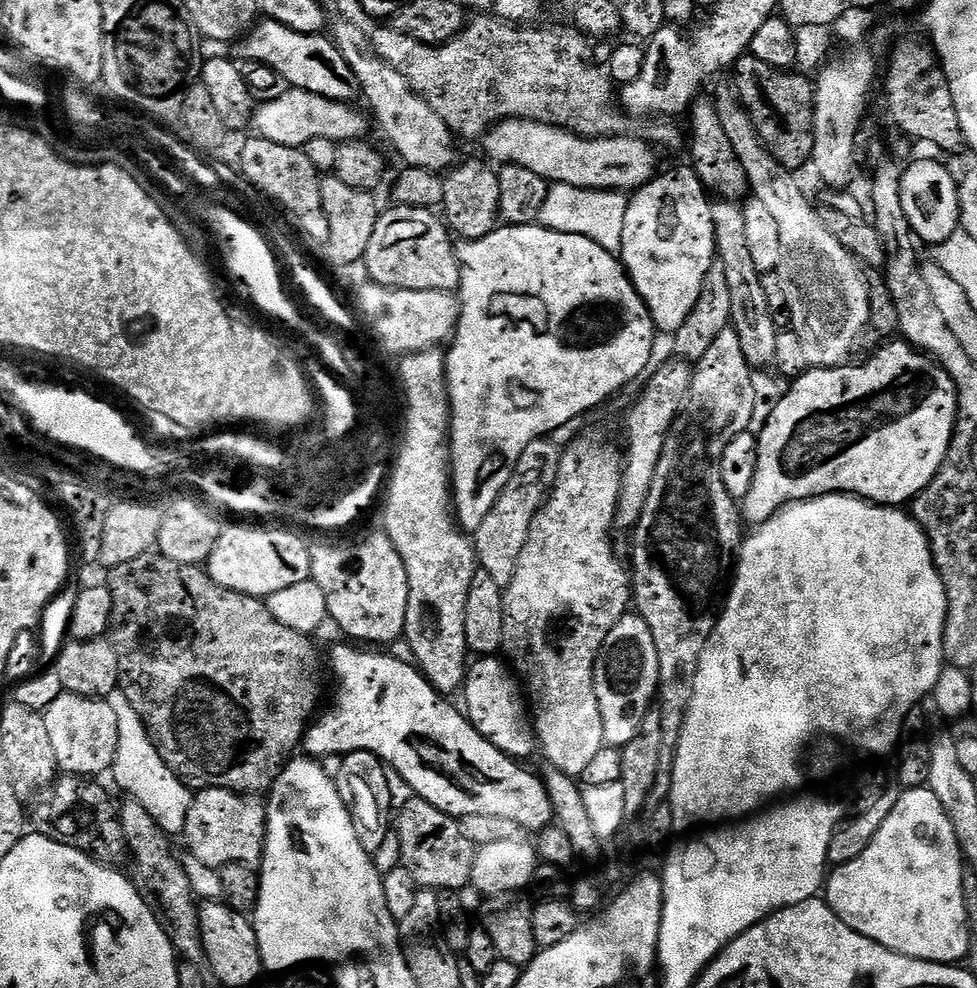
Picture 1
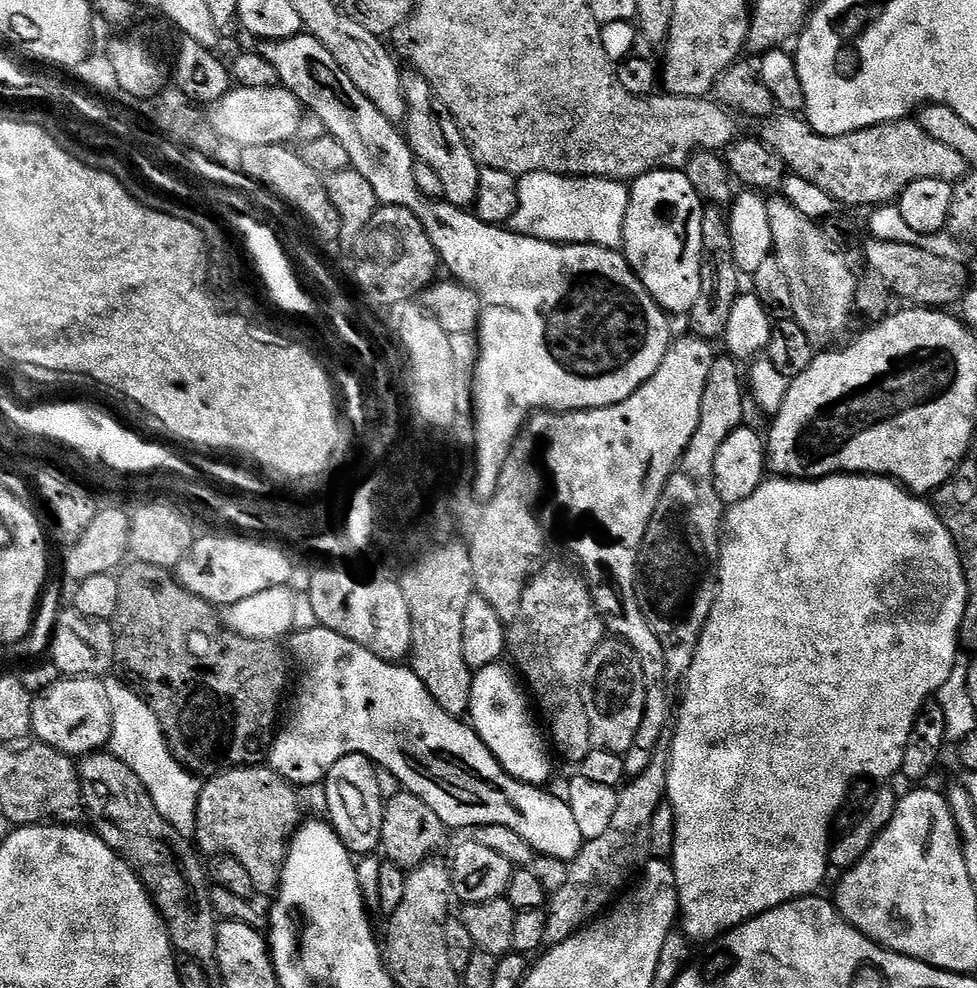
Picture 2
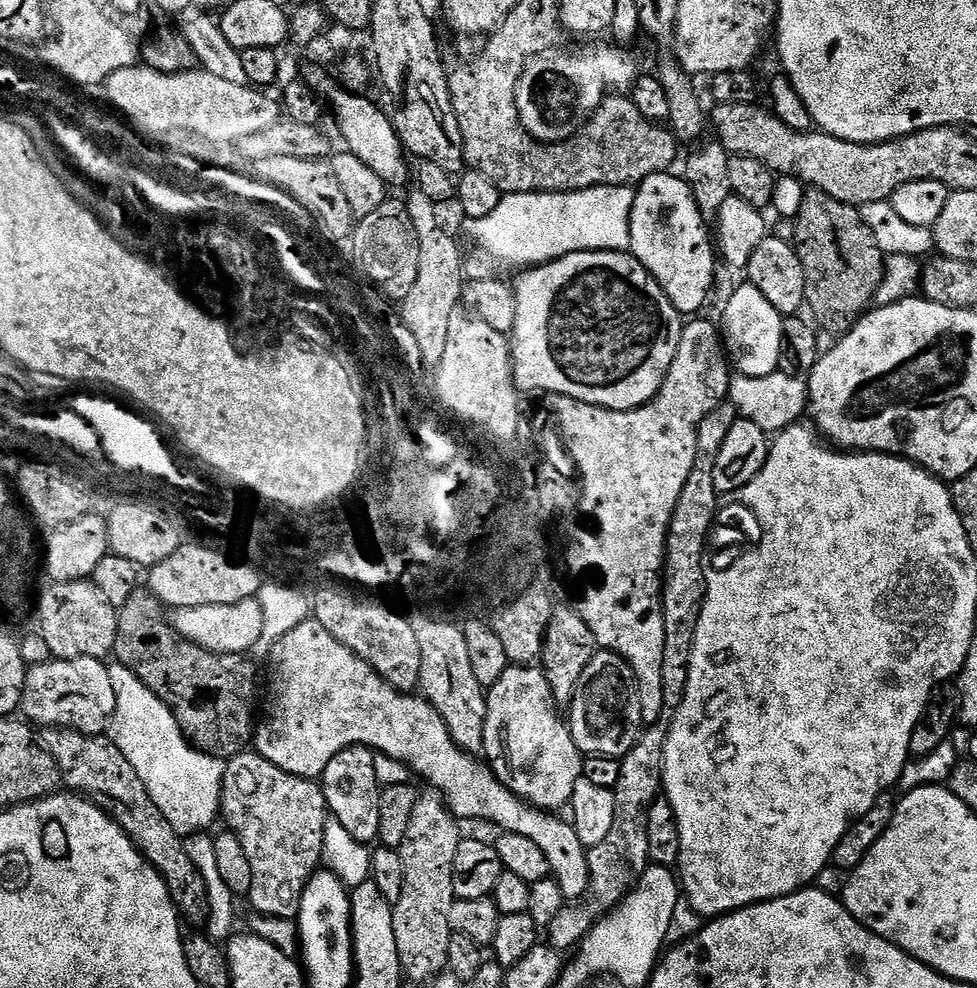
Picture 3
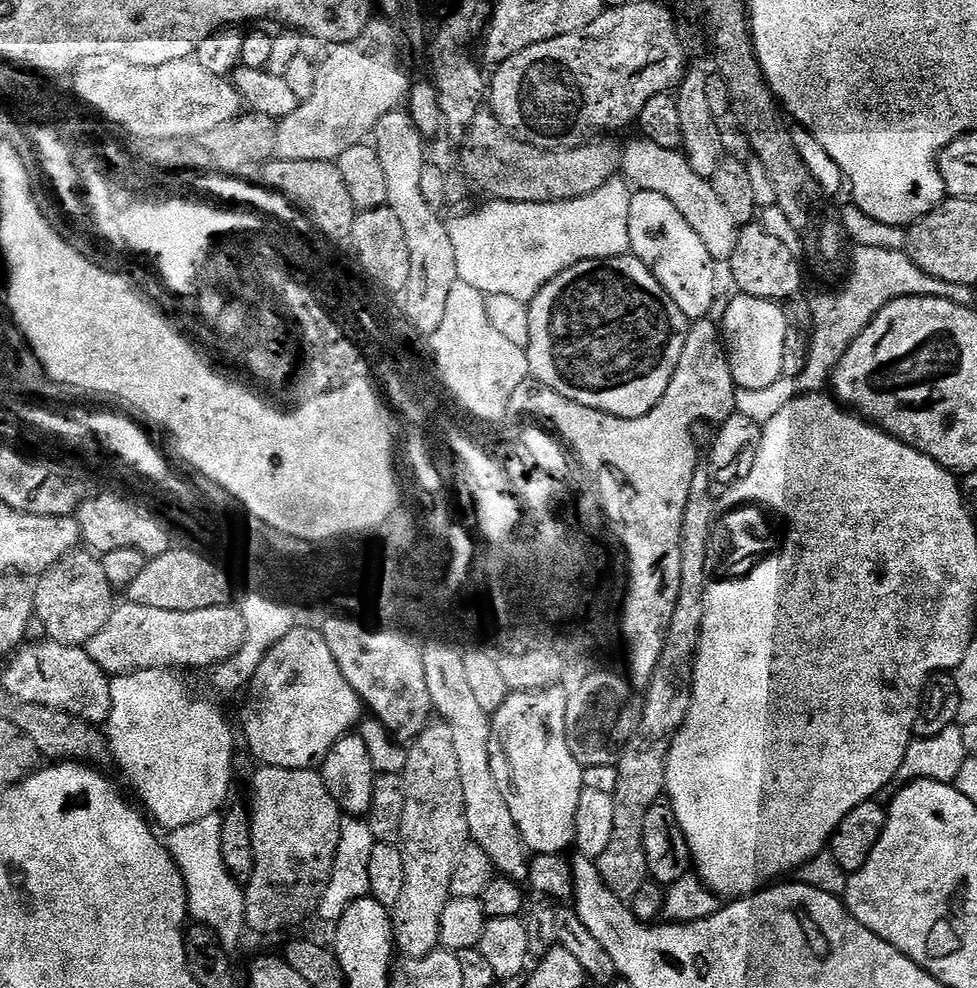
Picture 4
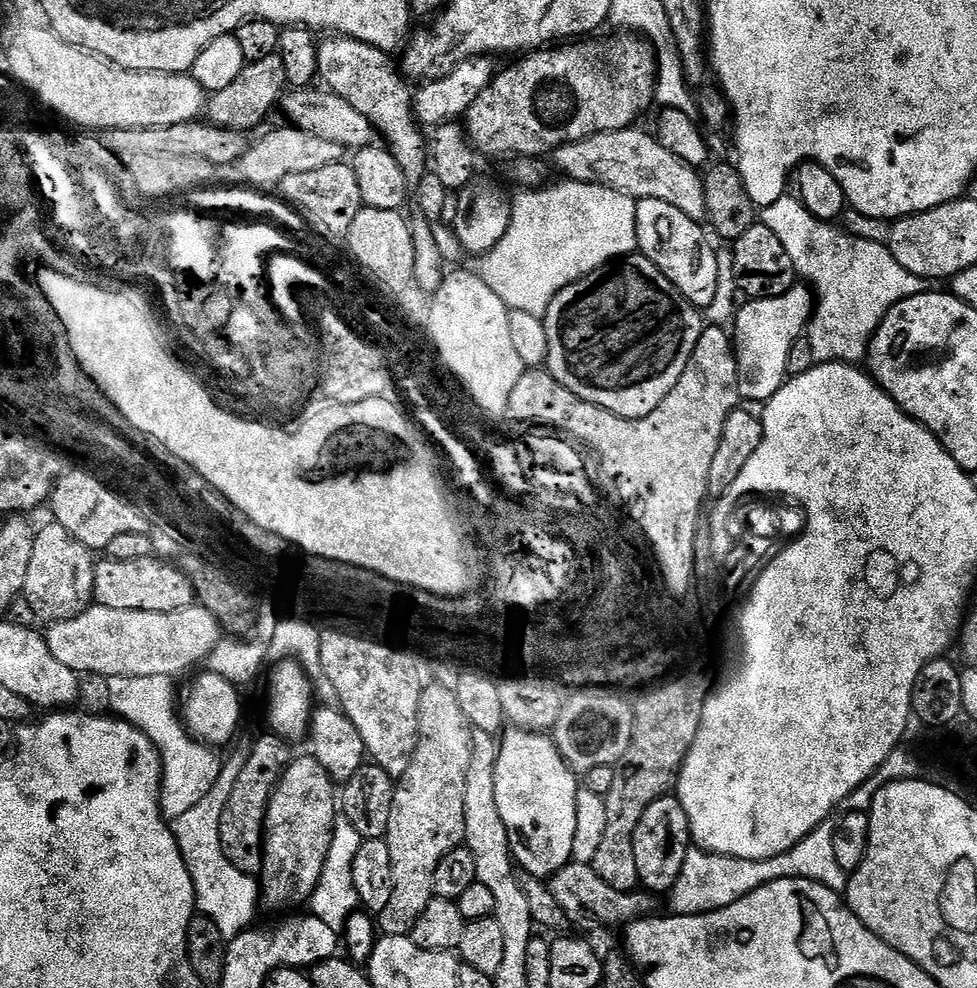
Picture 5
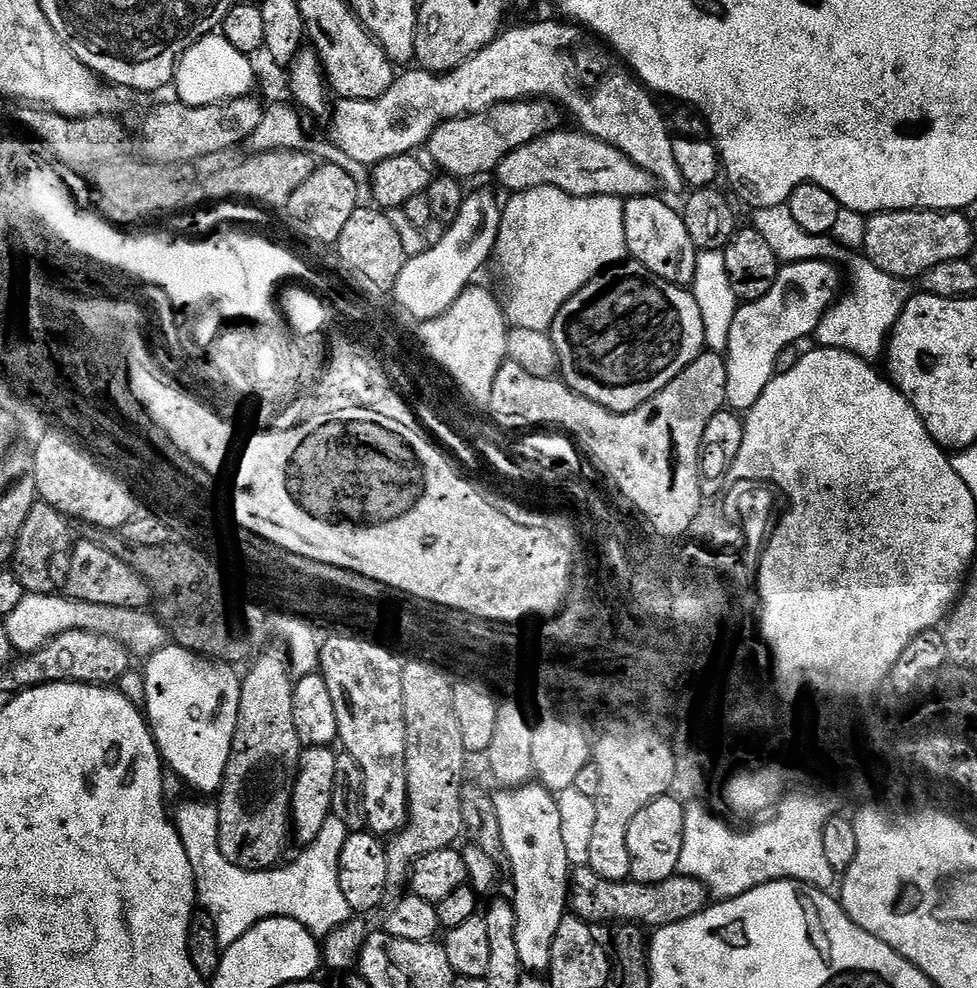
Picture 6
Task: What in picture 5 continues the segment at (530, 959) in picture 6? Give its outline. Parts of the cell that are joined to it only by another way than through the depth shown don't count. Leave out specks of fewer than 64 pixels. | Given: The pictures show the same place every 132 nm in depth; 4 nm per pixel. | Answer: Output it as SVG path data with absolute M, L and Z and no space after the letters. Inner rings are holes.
M515 726L509 727L509 732L505 734L504 740L499 741L498 751L496 754L496 773L494 774L494 798L498 800L498 814L502 816L502 826L506 826L506 834L508 841L512 847L513 861L521 869L528 871L534 876L541 878L551 878L558 870L562 870L562 866L566 866L572 860L572 851L574 850L574 825L576 818L576 794L578 791L578 776L573 772L564 759L558 754L556 745L552 743L547 735L541 734L539 731L524 731L523 728Z

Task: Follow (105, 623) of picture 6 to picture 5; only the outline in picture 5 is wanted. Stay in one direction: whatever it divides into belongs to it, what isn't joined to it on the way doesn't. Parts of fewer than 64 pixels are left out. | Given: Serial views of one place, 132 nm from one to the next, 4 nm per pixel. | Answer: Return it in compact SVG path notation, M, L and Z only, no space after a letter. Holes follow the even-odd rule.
M96 604L69 620L59 620L46 628L46 639L50 654L70 666L78 674L93 672L96 676L170 676L179 677L179 672L192 668L196 663L207 661L214 646L222 639L220 623L210 614L210 610L193 606L173 612L143 612L142 610L110 610Z

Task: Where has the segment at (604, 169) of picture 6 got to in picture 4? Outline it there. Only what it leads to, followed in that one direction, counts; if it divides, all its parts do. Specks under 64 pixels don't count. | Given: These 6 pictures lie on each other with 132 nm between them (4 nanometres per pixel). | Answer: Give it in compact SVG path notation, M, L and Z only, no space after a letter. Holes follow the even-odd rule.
M635 138L622 148L620 158L620 172L623 179L633 189L641 192L653 192L662 194L669 202L674 202L676 209L690 222L694 234L702 238L706 250L710 250L710 258L717 262L728 262L738 246L738 238L741 225L734 222L734 218L726 210L726 205L714 194L714 186L711 179L694 174L694 170L688 168L688 160L683 151L667 148L666 146L654 146L654 142L643 138Z

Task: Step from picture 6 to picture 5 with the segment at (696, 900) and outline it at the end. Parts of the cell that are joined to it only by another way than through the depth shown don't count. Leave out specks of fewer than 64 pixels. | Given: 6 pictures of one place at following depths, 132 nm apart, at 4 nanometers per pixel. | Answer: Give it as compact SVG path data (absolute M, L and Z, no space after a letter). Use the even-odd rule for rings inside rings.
M569 862L566 866L562 866L562 870L558 870L551 876L547 881L547 886L550 894L554 894L558 906L562 906L573 929L585 928L588 932L594 931L595 928L618 927L617 929L619 929L621 926L631 924L634 920L643 920L657 911L657 897L652 892L614 890L614 886L610 886L606 882L602 882L602 878L598 878L598 874L592 869L591 864Z

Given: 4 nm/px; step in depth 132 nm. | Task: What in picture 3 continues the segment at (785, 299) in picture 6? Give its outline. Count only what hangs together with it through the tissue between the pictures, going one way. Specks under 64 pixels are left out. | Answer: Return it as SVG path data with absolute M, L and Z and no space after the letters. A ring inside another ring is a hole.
M744 282L733 292L724 308L720 324L727 355L741 375L765 377L779 369L781 339L784 336L783 315L751 282Z

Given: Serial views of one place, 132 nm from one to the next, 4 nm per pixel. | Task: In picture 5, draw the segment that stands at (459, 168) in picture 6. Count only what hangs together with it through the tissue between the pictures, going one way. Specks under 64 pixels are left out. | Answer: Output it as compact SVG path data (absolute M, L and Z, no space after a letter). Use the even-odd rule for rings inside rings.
M616 34L608 48L604 44L572 42L551 50L536 50L517 60L520 61L505 72L497 71L486 90L468 107L466 135L481 157L540 158L543 152L551 154L564 144L590 138L595 132L631 128L655 101L656 52L648 40L636 34Z

